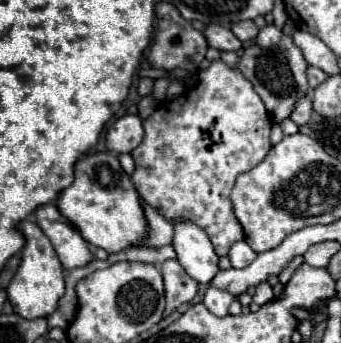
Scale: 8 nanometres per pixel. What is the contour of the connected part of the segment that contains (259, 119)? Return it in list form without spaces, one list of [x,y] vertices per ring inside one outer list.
[[[212,61],[208,69],[200,71],[198,83],[182,93],[174,101],[162,103],[148,119],[144,119],[144,139],[130,153],[134,157],[136,169],[132,173],[132,183],[138,189],[144,203],[156,209],[164,219],[190,221],[206,231],[216,253],[220,257],[228,255],[236,241],[244,239],[240,221],[234,215],[230,193],[234,189],[236,177],[254,169],[270,151],[270,127],[272,121],[260,101],[258,93],[242,77],[238,69],[230,69],[226,63]]]

